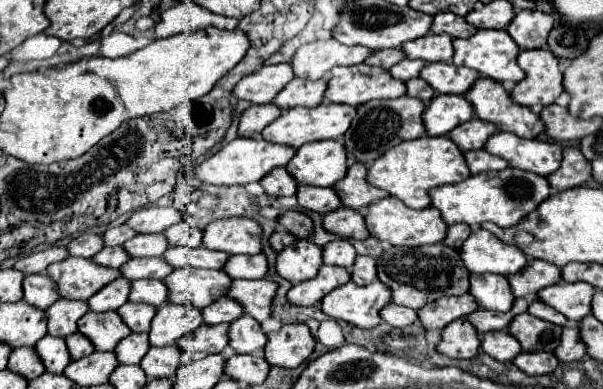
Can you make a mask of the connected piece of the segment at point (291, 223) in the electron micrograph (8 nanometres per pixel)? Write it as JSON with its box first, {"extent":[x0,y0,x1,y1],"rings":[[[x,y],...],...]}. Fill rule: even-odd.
{"extent":[277,210,313,238],"rings":[[[289,210],[289,212],[285,212],[285,214],[281,214],[277,218],[277,222],[287,232],[291,232],[295,238],[309,238],[309,230],[313,230],[311,218],[305,212],[301,212],[301,210]]]}

